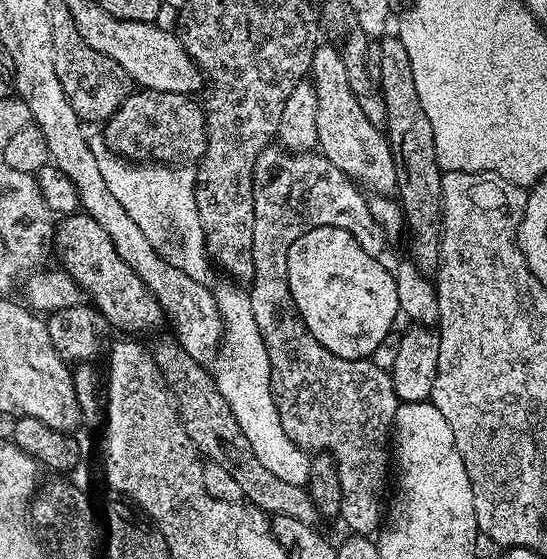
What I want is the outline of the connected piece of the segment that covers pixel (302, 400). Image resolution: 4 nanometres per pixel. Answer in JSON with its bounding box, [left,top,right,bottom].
[254,301,400,536]

